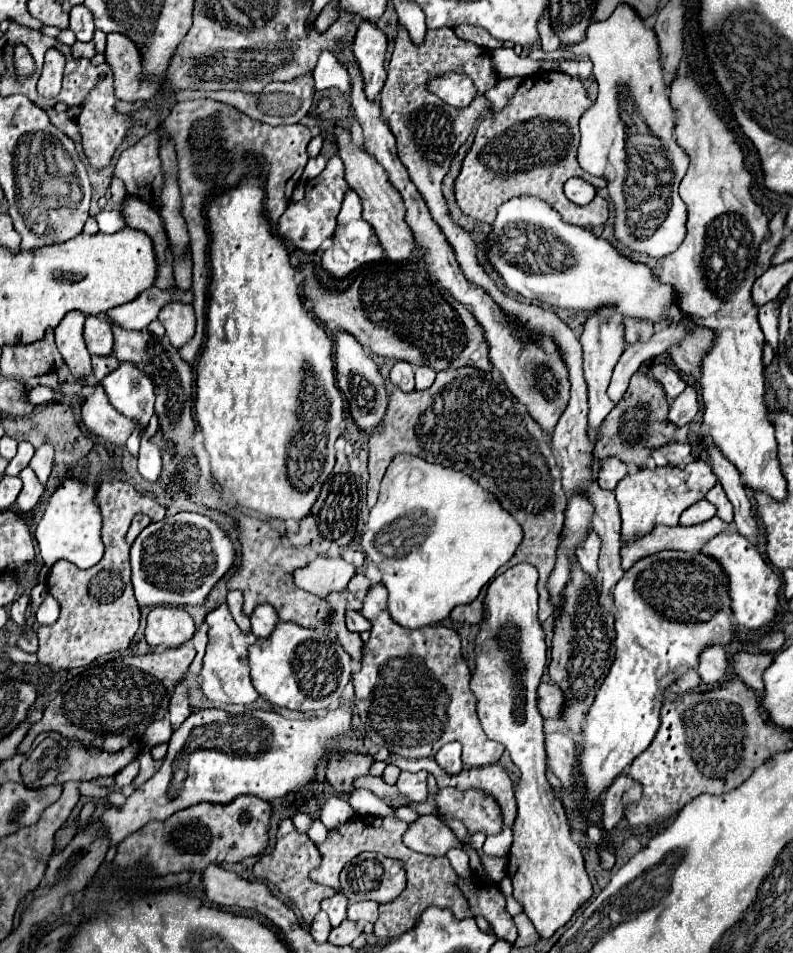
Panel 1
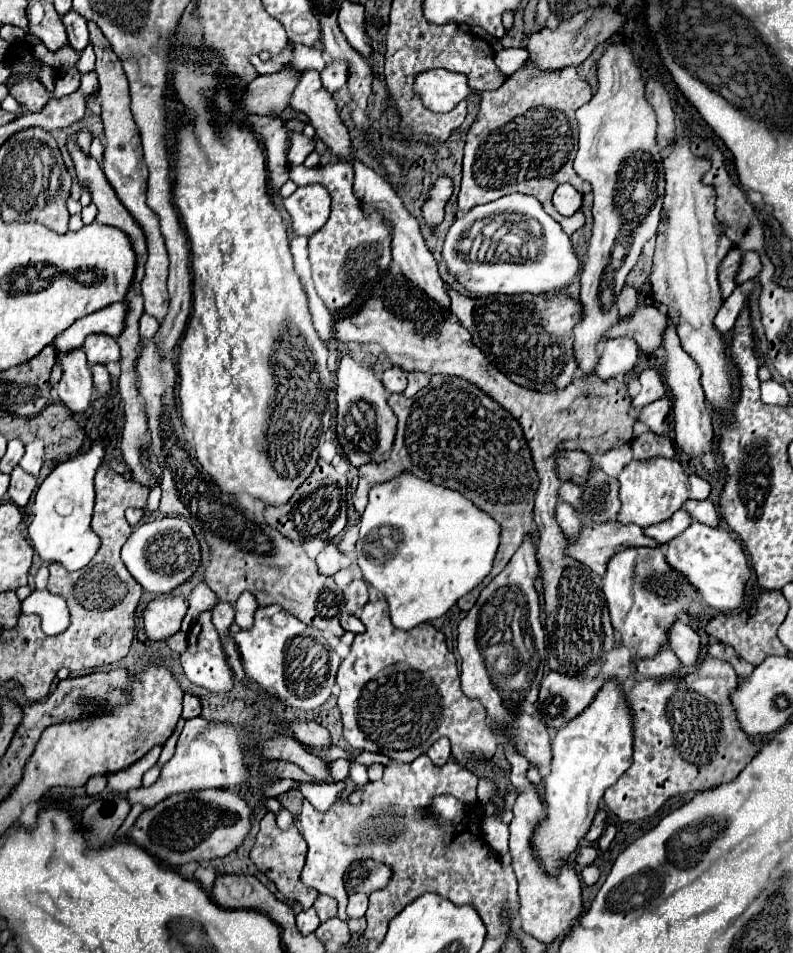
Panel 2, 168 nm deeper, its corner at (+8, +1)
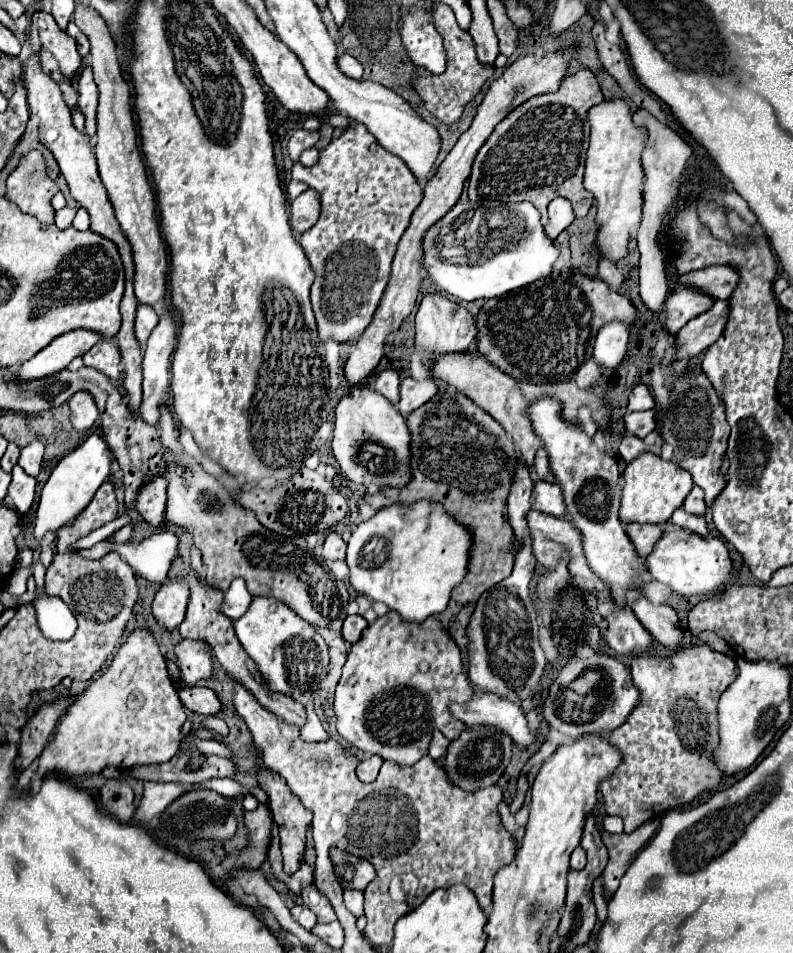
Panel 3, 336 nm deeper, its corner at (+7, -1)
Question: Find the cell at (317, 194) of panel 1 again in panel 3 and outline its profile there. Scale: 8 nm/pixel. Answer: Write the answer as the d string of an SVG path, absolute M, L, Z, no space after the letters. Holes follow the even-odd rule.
M306 190L296 200L292 200L290 208L294 212L290 216L292 228L296 232L306 232L318 222L318 216L320 216L320 194L314 192L314 190Z

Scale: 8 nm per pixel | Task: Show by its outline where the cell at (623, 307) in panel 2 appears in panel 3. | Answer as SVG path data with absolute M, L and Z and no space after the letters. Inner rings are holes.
M600 260L598 262L598 278L602 278L612 290L618 290L624 276L618 272L616 264L612 264L610 260Z

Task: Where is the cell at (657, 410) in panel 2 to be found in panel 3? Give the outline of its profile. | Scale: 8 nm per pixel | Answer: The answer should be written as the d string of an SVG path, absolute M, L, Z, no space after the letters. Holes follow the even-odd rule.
M644 410L644 412L630 412L624 416L624 426L626 432L644 438L648 432L652 432L656 428L656 420L654 420L654 410Z

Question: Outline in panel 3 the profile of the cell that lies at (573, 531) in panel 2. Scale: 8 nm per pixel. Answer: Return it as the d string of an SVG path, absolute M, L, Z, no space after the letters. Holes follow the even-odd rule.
M534 480L532 488L532 510L540 510L552 514L556 518L564 518L564 498L558 484Z

